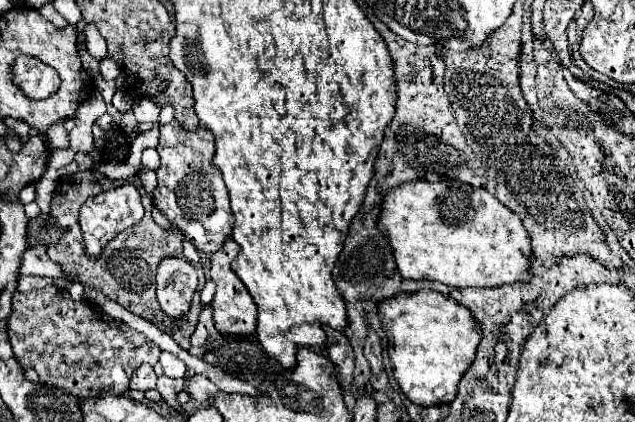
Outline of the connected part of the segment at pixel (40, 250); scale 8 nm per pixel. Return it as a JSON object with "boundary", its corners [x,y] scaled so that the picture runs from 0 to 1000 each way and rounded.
{"boundary":[[[57,576],[54,585],[41,585],[41,595],[35,600],[35,618],[31,618],[31,642],[28,642],[28,656],[35,652],[63,652],[63,656],[82,656],[82,661],[107,661],[104,652],[98,652],[94,633],[76,614],[72,604],[72,590]]]}

